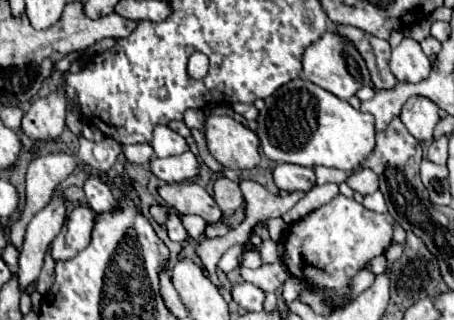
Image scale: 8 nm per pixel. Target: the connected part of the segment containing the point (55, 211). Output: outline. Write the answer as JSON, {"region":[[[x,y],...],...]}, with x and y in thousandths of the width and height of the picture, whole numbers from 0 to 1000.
{"region":[[[119,616],[106,634],[106,647],[84,659],[75,684],[62,697],[53,766],[48,766],[44,809],[40,809],[40,841],[35,841],[44,909],[57,909],[57,897],[84,872],[97,791],[106,766],[115,759],[115,747],[128,734],[141,684],[145,684],[141,622]]]}

